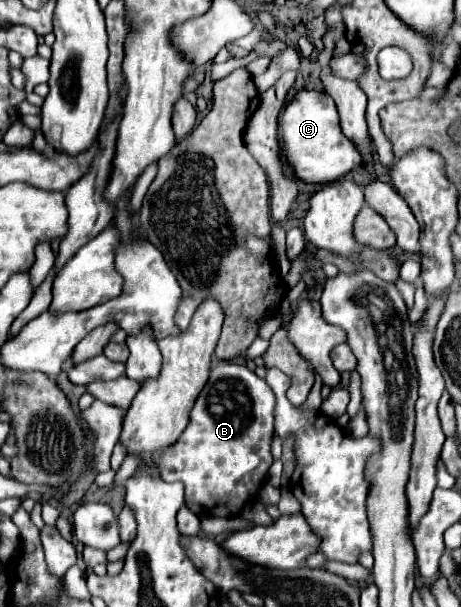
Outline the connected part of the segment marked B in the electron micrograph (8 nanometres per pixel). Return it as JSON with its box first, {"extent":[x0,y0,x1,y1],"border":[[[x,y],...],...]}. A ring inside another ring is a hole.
{"extent":[158,363,274,517],"border":[[[220,363],[210,371],[210,379],[196,399],[190,413],[190,423],[180,439],[158,459],[160,477],[164,481],[182,481],[186,489],[186,501],[200,503],[214,517],[236,515],[250,495],[256,495],[266,481],[266,473],[272,465],[270,443],[274,435],[274,391],[264,379],[260,379],[246,365]]]}

